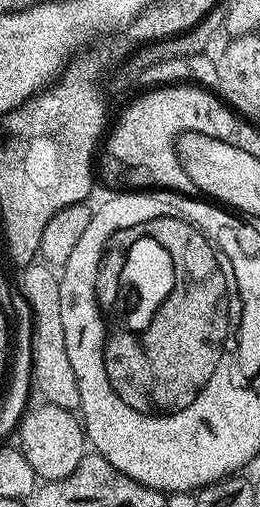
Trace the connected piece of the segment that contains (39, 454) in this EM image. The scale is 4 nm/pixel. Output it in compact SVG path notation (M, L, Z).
M38 403L34 407L27 408L16 429L17 444L24 459L28 459L35 478L43 482L64 479L64 475L72 475L72 471L80 467L80 459L88 452L86 430L71 410L45 403Z

